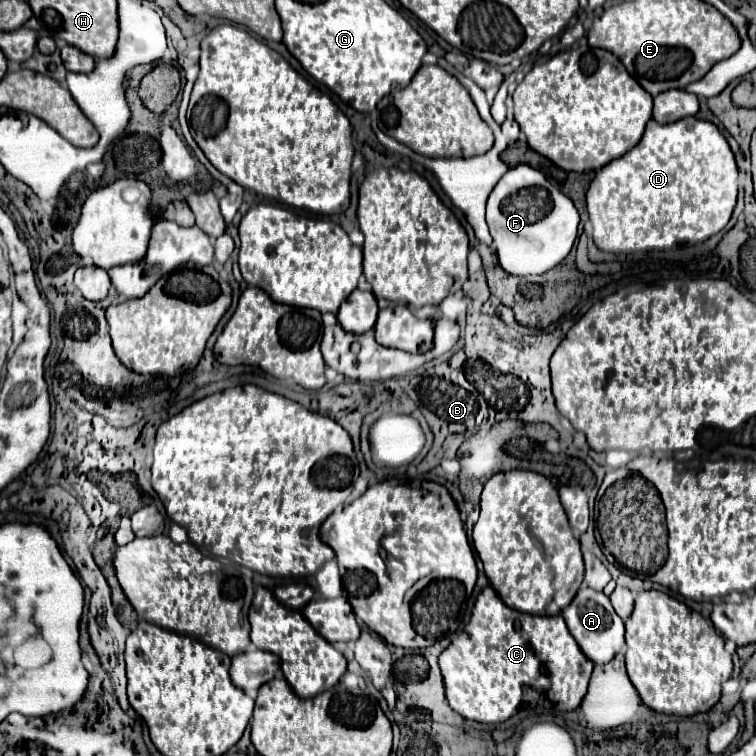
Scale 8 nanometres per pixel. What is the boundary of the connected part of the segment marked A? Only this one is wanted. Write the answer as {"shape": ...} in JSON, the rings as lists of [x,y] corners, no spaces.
{"shape":[[[586,584],[578,590],[578,594],[572,598],[570,606],[564,608],[562,612],[566,626],[570,630],[570,634],[576,638],[578,646],[582,648],[582,652],[594,662],[594,664],[604,664],[610,662],[622,648],[624,644],[624,622],[622,618],[614,612],[610,598],[604,592],[596,592],[592,588],[588,588]]]}

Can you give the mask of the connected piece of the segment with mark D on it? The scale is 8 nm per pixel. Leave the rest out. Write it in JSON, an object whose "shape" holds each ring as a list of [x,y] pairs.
{"shape":[[[690,116],[672,124],[650,120],[636,148],[596,172],[586,202],[596,246],[634,252],[708,240],[728,224],[736,196],[738,166],[724,134],[716,124]]]}

